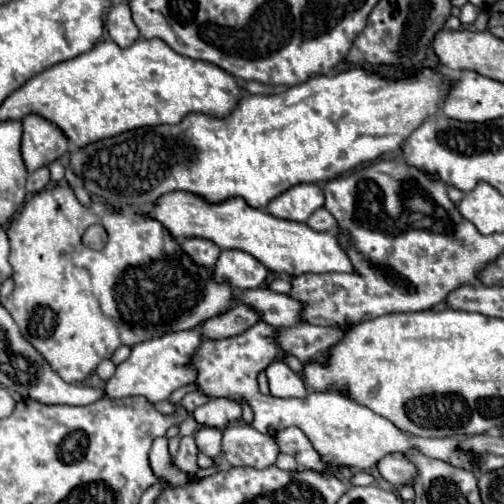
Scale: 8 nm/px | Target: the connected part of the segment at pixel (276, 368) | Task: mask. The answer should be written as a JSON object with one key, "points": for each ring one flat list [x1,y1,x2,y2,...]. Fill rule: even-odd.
{"points":[[273,362,267,368,269,378,269,390,273,396,279,398,305,398,307,388,303,380,283,362]]}

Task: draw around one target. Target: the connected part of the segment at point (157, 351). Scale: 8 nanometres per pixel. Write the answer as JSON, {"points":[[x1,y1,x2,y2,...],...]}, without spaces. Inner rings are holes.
{"points":[[199,328,189,332,171,332,153,340,145,340,135,344,131,356,121,362,115,374,105,382,105,396,107,398,123,398,123,396,145,396,151,402,161,402,171,396,173,390,187,386,195,380,195,370,187,368,193,352,201,342]]}

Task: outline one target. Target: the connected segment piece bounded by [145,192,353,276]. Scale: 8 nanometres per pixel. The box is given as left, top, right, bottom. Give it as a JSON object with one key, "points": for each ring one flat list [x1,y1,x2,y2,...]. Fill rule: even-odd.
{"points":[[169,192,161,196,157,204,151,204,151,210,145,212,145,216,153,216,157,222,165,224,165,230,173,232,173,238,205,238,215,242,221,250,243,250,277,274,285,272,297,276,309,272,353,272,353,266,341,250,335,234,315,232,307,224,269,216,269,212,251,208,239,196,209,204,191,192]]}

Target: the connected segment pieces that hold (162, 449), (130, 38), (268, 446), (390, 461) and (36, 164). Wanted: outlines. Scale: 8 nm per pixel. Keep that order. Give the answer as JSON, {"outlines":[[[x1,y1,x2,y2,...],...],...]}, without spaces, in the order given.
{"outlines":[[[157,438,153,442,153,448,149,452,149,464,151,464,151,470,157,476,157,480,163,484,163,488,181,488,189,480,193,480,189,474,181,472,175,466,175,462,167,450,165,438]],[[119,2,111,8,107,14,107,30,113,42,117,42,121,48,131,46,139,38,139,30,131,18,131,8,125,2]],[[231,424,223,430,223,456,231,466,251,466,251,468,267,468,275,464,279,446,269,434,257,432,253,426,247,424]],[[389,454,389,456,385,456,377,464,377,470,393,486,413,484,417,480,417,466,411,460,407,460,403,454]],[[29,114,23,120,23,138,21,138,21,156,27,172,35,172,41,166,49,166,53,160,61,158,67,152,67,138,63,132,41,116]]]}

